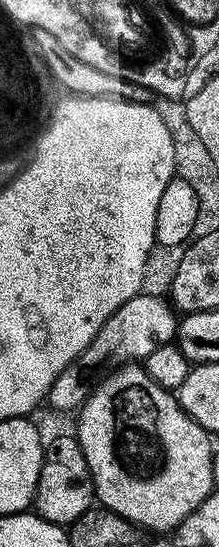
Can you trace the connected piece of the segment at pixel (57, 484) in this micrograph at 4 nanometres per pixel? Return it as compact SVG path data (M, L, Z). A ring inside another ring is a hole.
M73 433L62 434L45 443L43 462L39 480L36 484L32 503L33 513L57 526L68 528L84 512L95 505L94 481L88 468L88 460L84 460L84 448L80 448L77 437Z

